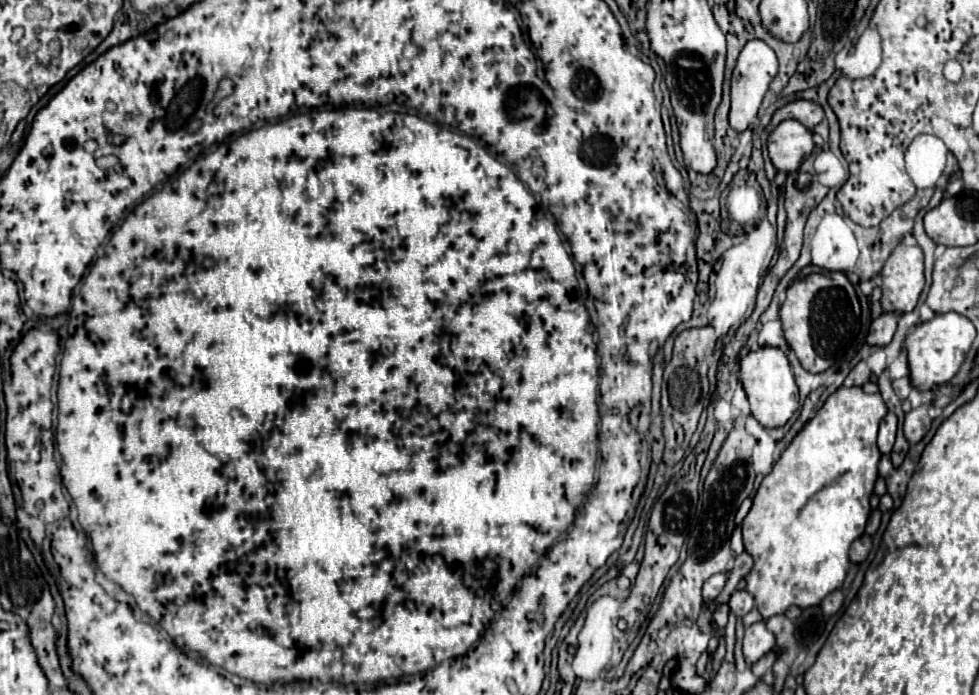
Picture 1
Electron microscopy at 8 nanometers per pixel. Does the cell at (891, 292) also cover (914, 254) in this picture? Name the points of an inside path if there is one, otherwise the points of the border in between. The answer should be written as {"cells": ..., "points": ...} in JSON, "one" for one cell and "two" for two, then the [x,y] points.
{"cells":"one","points":[[910,276]]}

